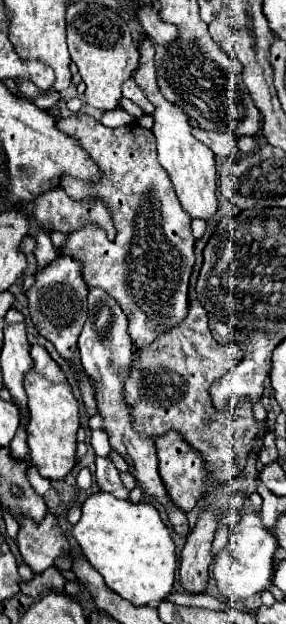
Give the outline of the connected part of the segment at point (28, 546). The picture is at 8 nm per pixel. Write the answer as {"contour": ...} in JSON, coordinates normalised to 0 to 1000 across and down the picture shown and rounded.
{"contour":[[[182,824],[126,840],[105,830],[70,830],[63,853],[63,878],[77,897],[126,917],[147,920],[161,910],[189,907],[189,894],[238,888],[238,865],[217,856],[203,833]]]}

